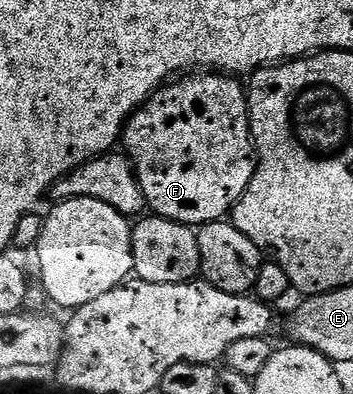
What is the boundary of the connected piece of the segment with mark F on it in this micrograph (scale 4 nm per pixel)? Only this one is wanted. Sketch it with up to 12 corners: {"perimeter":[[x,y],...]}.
{"perimeter":[[181,76],[123,150],[156,217],[222,221],[251,184],[247,90]]}

